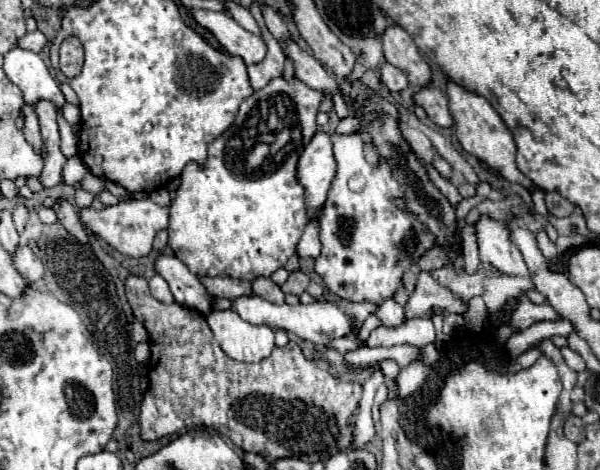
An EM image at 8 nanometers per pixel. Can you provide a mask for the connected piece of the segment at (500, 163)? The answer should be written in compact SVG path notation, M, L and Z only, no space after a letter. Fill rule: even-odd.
M451 80L447 82L447 98L449 98L451 116L455 120L457 138L461 142L461 146L465 148L465 152L469 152L469 154L477 156L479 160L483 160L487 166L491 166L493 170L497 170L505 180L509 180L511 183L523 184L526 189L531 190L534 210L541 219L549 238L553 242L556 242L558 233L547 221L548 210L544 201L544 192L535 185L529 185L531 184L529 178L517 168L517 164L515 164L515 152L517 152L515 140L513 140L511 132L507 130L507 126L503 124L501 116L493 110L493 106L483 96L479 96L475 92L469 92L465 86L459 86L459 84L451 82Z

